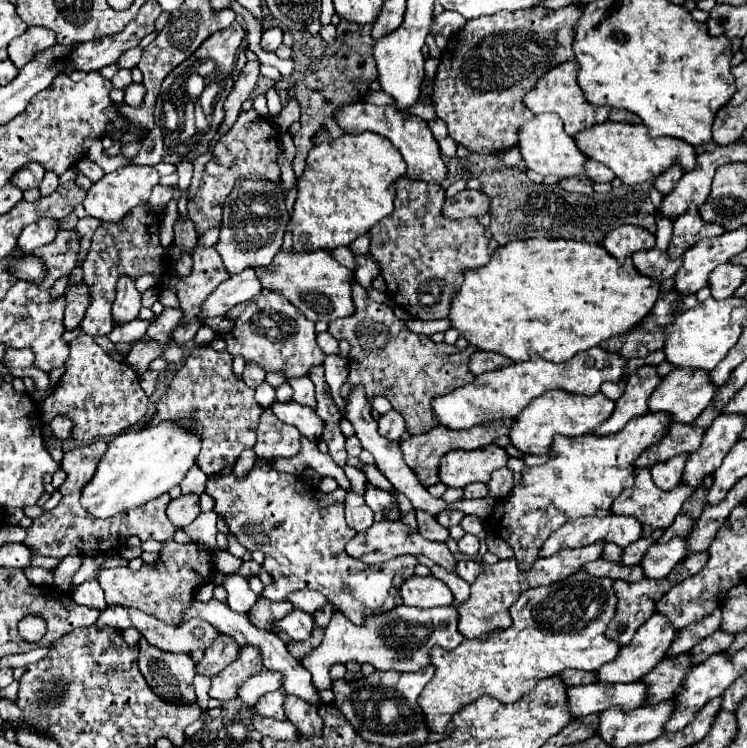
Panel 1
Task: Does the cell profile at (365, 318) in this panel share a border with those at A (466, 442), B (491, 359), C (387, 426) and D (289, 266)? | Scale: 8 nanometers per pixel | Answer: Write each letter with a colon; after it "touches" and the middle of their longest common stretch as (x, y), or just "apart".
A: touches (425, 432)
B: touches (468, 363)
C: touches (402, 417)
D: touches (352, 302)

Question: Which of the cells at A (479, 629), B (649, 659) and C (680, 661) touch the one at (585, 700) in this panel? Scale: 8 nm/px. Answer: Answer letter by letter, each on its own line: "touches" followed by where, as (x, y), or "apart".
A: apart
B: touches (617, 683)
C: touches (645, 690)

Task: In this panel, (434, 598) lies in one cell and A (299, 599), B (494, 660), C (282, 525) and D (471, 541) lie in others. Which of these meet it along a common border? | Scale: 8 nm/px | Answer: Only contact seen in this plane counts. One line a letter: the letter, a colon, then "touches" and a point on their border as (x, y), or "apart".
A: apart
B: apart
C: touches (399, 587)
D: apart

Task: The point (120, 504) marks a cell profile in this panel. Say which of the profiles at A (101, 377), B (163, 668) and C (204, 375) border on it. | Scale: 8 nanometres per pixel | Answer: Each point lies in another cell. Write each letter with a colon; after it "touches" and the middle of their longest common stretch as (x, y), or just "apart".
A: touches (119, 434)
B: apart
C: touches (185, 429)

